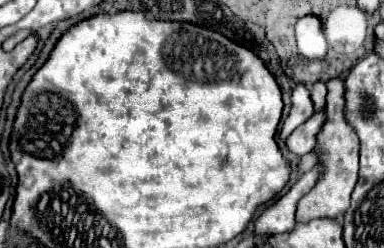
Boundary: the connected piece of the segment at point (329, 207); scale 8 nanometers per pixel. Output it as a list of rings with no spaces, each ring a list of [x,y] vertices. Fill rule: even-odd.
[[[333,78],[327,82],[327,108],[325,108],[325,124],[321,126],[321,132],[317,134],[317,144],[315,144],[315,154],[317,154],[317,162],[321,164],[321,174],[319,180],[315,182],[313,190],[309,194],[305,194],[299,204],[297,204],[297,222],[307,224],[313,218],[341,218],[345,214],[345,210],[349,208],[349,198],[351,192],[357,184],[357,170],[359,170],[359,140],[355,130],[345,124],[345,116],[343,116],[343,80],[341,78]]]

